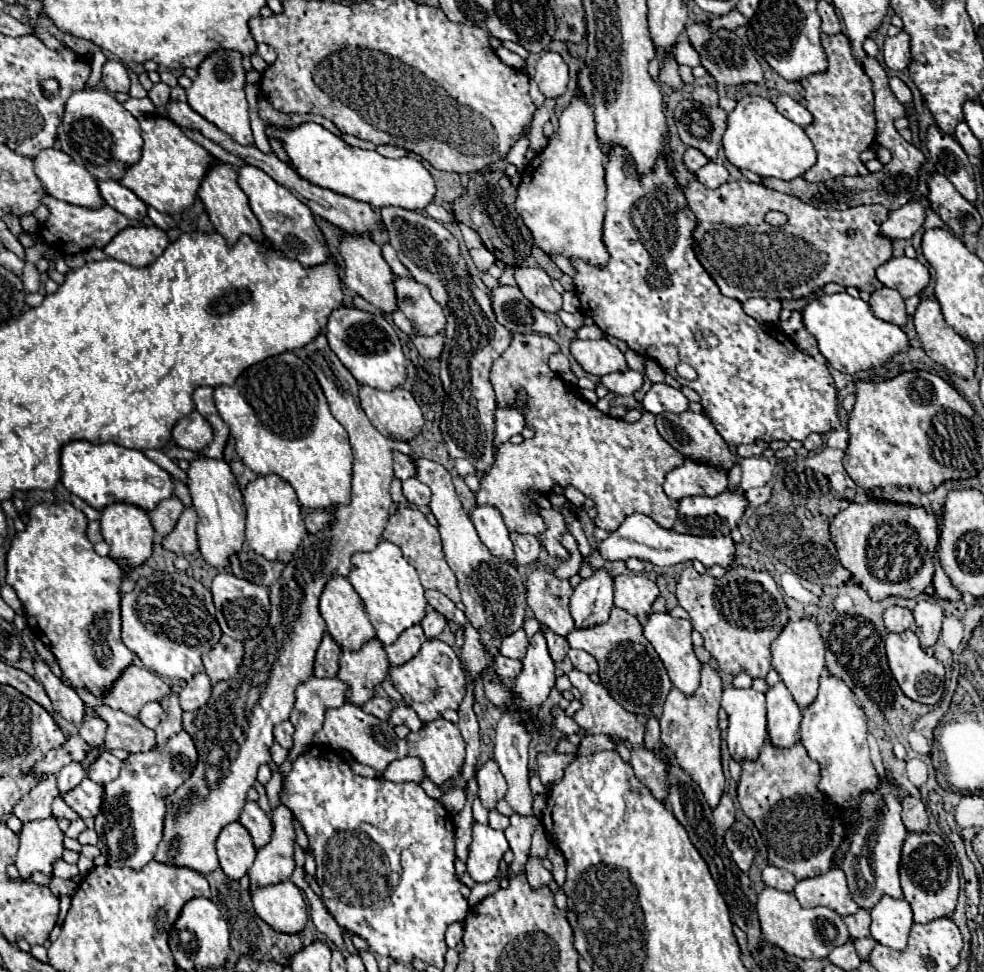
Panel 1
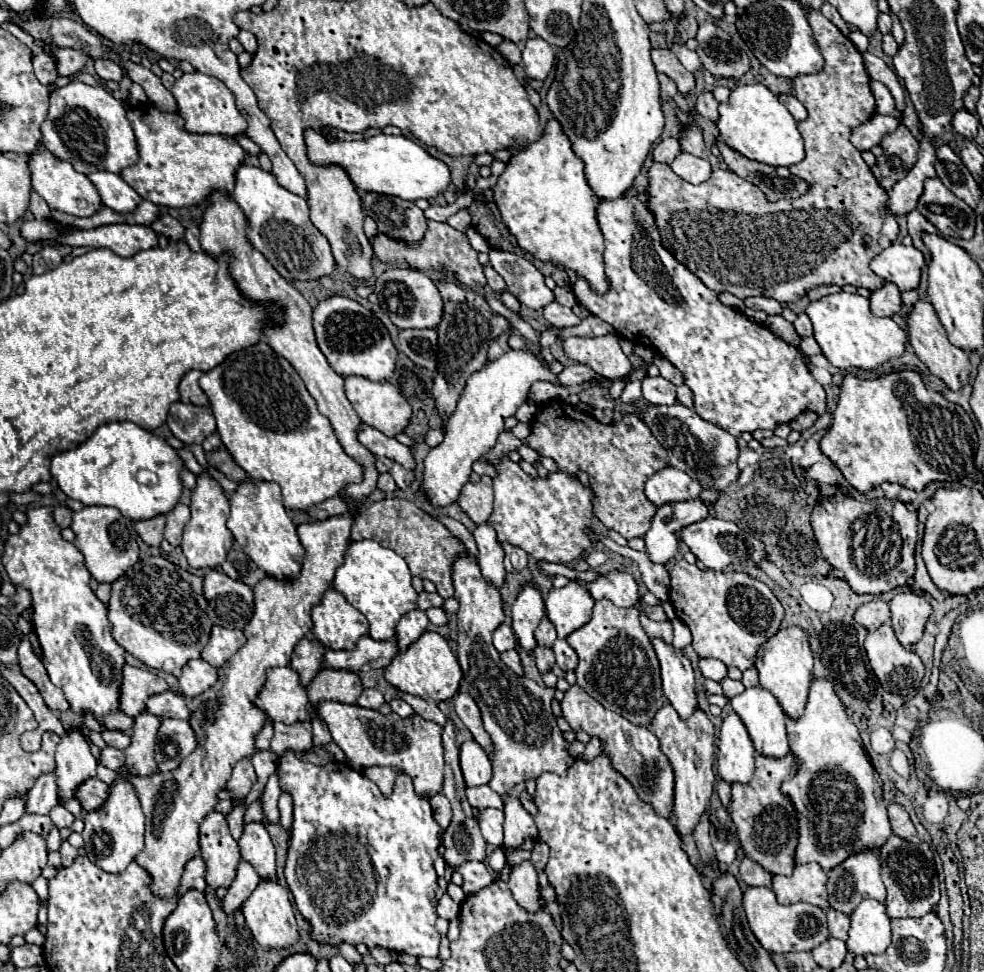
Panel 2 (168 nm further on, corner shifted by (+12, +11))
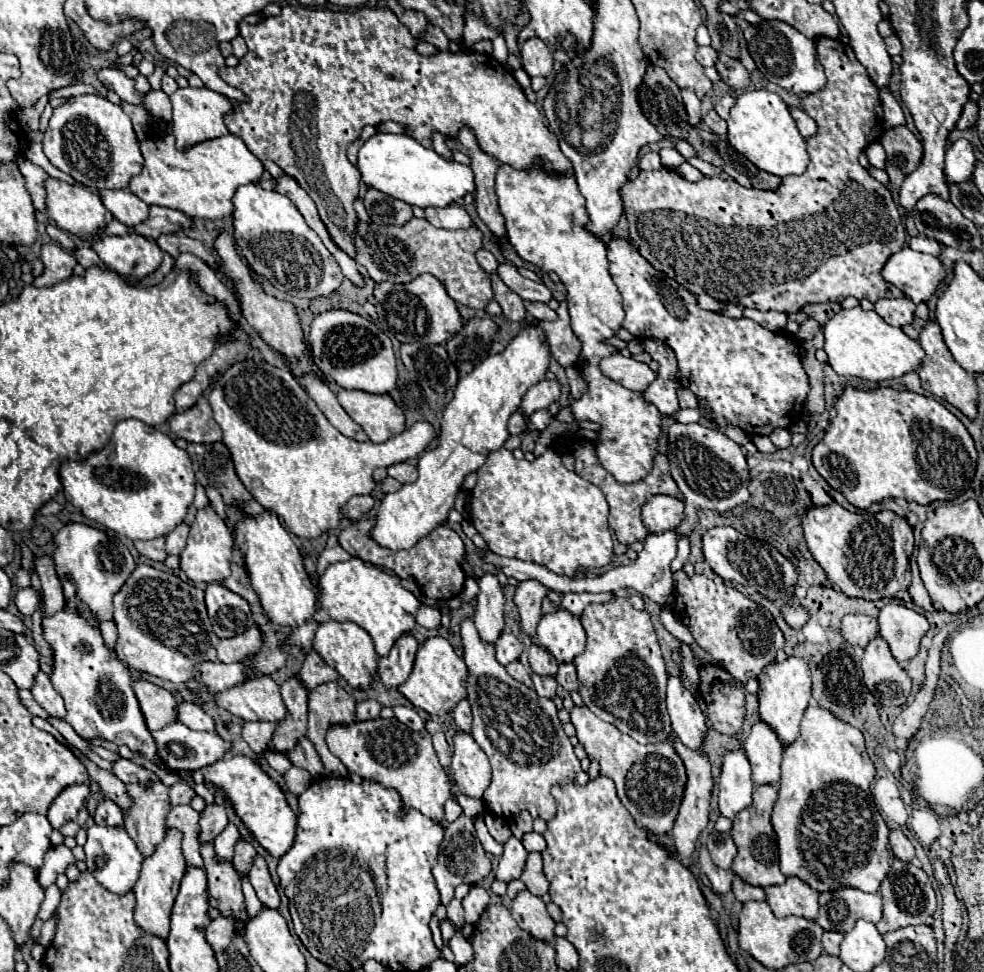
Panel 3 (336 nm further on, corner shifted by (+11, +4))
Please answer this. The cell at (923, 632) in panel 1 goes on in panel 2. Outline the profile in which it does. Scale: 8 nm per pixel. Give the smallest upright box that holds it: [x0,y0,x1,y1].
[890,591,932,647]

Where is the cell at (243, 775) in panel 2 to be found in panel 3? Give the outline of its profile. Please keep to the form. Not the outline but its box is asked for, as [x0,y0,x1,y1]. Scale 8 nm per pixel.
[199,804,229,844]

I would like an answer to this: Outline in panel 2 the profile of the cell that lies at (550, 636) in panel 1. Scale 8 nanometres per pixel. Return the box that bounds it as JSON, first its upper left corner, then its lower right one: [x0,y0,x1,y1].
[534,645,554,673]

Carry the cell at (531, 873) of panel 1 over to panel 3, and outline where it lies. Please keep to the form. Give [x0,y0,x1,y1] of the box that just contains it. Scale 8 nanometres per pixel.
[511,890,555,942]

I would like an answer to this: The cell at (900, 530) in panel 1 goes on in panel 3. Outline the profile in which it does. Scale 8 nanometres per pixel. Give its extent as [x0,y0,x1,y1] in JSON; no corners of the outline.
[801,502,913,600]

